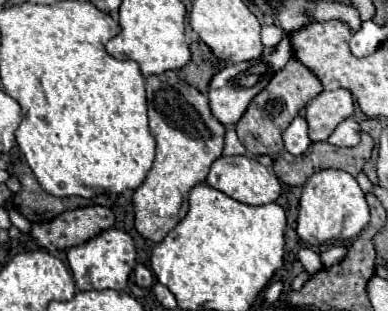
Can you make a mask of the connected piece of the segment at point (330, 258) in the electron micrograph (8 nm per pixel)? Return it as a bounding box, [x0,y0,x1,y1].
[321,245,346,267]

